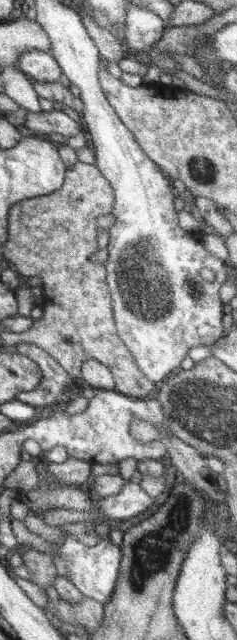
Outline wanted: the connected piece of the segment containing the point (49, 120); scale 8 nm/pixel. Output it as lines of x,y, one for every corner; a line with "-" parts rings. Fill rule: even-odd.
63,111
39,112
39,114
28,114
28,122
25,124
34,134
60,134
70,139
79,133
78,122
72,120

